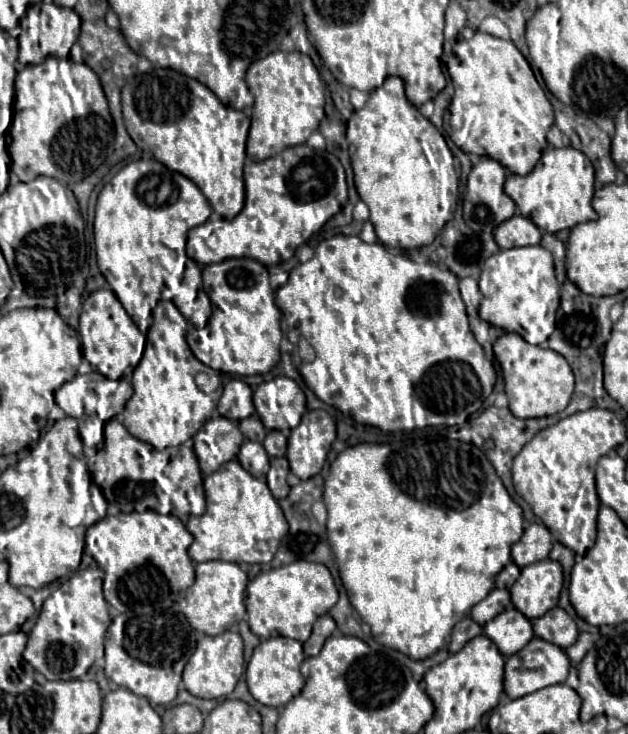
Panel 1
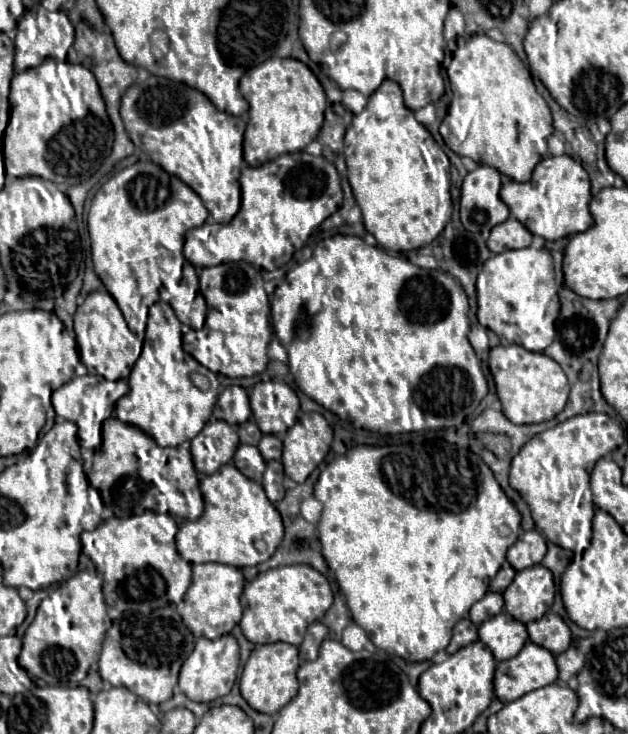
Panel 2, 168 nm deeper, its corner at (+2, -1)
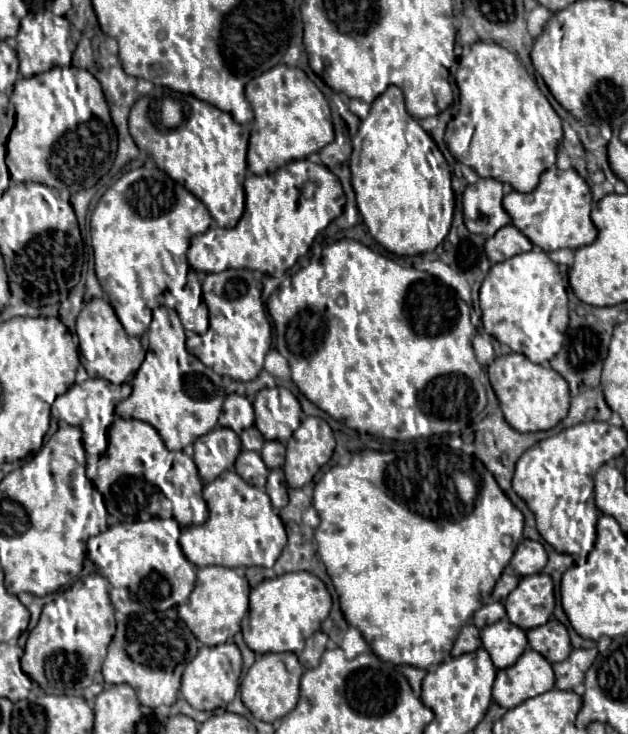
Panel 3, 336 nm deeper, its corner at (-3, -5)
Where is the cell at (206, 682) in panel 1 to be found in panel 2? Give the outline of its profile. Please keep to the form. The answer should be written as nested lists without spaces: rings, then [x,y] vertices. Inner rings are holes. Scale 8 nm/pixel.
[[[231,634],[221,636],[217,640],[199,638],[195,650],[181,666],[179,688],[193,702],[213,702],[231,692],[237,678],[237,670],[239,670],[239,644]]]

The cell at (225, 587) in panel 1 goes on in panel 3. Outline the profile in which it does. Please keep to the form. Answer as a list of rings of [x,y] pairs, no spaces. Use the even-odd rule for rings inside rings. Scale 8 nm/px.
[[[206,566],[198,570],[196,588],[192,590],[188,602],[180,606],[180,618],[190,626],[192,634],[206,646],[216,646],[228,642],[236,632],[240,632],[240,622],[248,612],[248,580],[238,576],[234,568],[226,566]]]

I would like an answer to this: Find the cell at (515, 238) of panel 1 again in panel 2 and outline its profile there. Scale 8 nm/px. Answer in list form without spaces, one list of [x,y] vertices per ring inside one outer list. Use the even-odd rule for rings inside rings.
[[[509,216],[505,222],[497,224],[491,230],[491,236],[487,238],[487,246],[493,254],[505,252],[505,250],[515,250],[515,248],[527,248],[531,246],[533,234],[521,226],[513,216]]]

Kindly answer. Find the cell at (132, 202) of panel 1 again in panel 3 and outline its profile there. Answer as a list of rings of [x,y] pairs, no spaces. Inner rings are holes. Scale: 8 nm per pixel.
[[[144,164],[142,168],[126,172],[104,192],[90,218],[96,276],[104,292],[110,296],[110,304],[114,306],[122,326],[126,326],[130,336],[142,336],[148,330],[153,310],[159,306],[175,309],[186,331],[203,334],[208,330],[209,312],[202,298],[198,276],[193,276],[192,288],[187,285],[190,268],[186,253],[190,238],[206,232],[210,224],[212,216],[206,206],[154,164]]]

